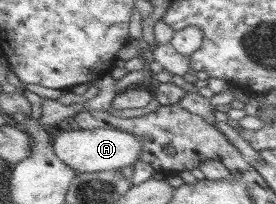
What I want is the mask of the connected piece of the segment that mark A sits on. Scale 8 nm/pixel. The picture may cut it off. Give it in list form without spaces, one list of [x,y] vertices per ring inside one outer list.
[[[62,126],[61,132],[53,140],[53,151],[58,159],[68,164],[76,175],[81,173],[96,173],[99,171],[114,171],[128,167],[138,161],[142,152],[143,141],[132,133],[125,133],[118,129],[78,129],[74,131]]]

